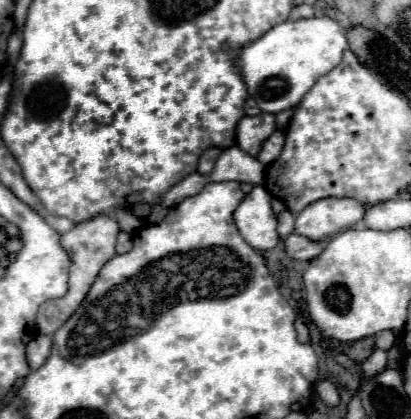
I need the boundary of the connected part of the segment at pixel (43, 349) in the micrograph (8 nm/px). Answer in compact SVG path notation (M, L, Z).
M35 336L29 344L27 344L27 364L31 370L37 370L39 366L43 366L43 362L49 358L53 350L53 342L51 336Z

